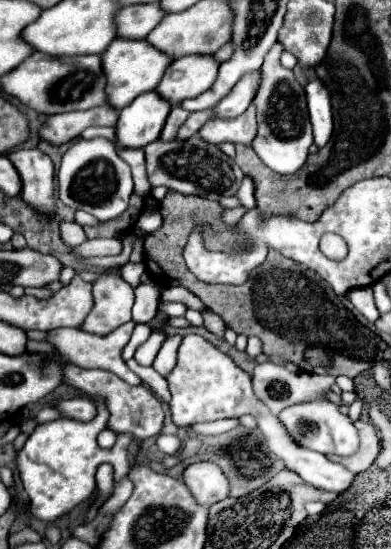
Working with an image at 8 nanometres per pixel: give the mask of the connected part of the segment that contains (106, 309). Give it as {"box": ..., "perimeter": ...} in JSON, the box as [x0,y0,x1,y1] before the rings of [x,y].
{"box":[78,268,134,336],"perimeter":[[[108,268],[92,288],[94,306],[86,320],[78,326],[84,332],[106,336],[118,326],[132,320],[130,308],[134,304],[134,290],[124,282],[120,268]]]}

